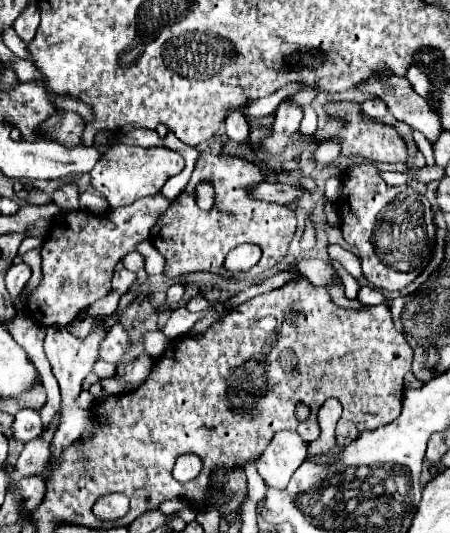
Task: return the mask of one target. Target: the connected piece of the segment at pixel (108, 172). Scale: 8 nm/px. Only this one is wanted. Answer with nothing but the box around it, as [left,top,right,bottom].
[90,145,184,207]

